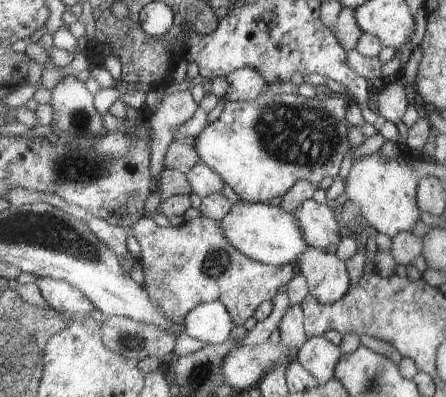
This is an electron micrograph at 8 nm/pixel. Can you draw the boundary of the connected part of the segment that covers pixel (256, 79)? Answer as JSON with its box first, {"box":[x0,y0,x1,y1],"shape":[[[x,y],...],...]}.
{"box":[226,67,268,101],"shape":[[[255,67],[236,70],[227,78],[226,101],[250,101],[260,97],[268,86],[266,78]]]}

